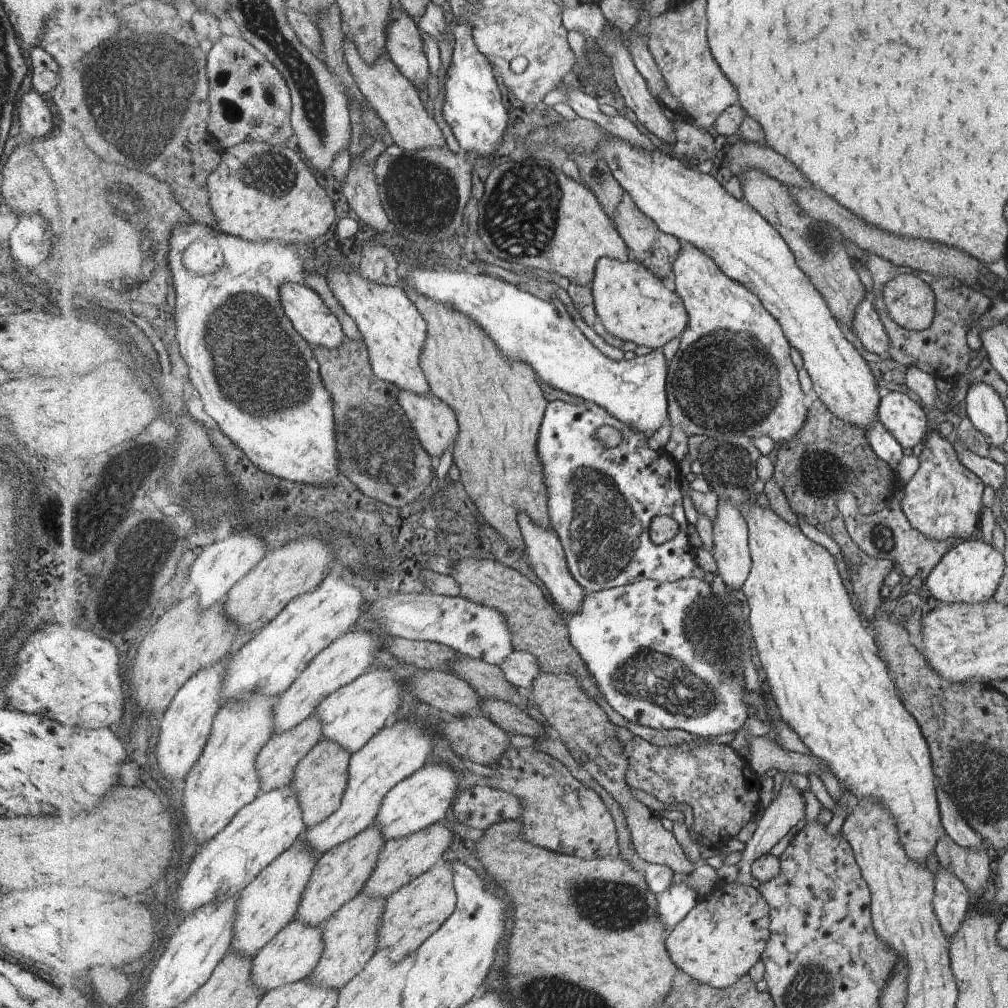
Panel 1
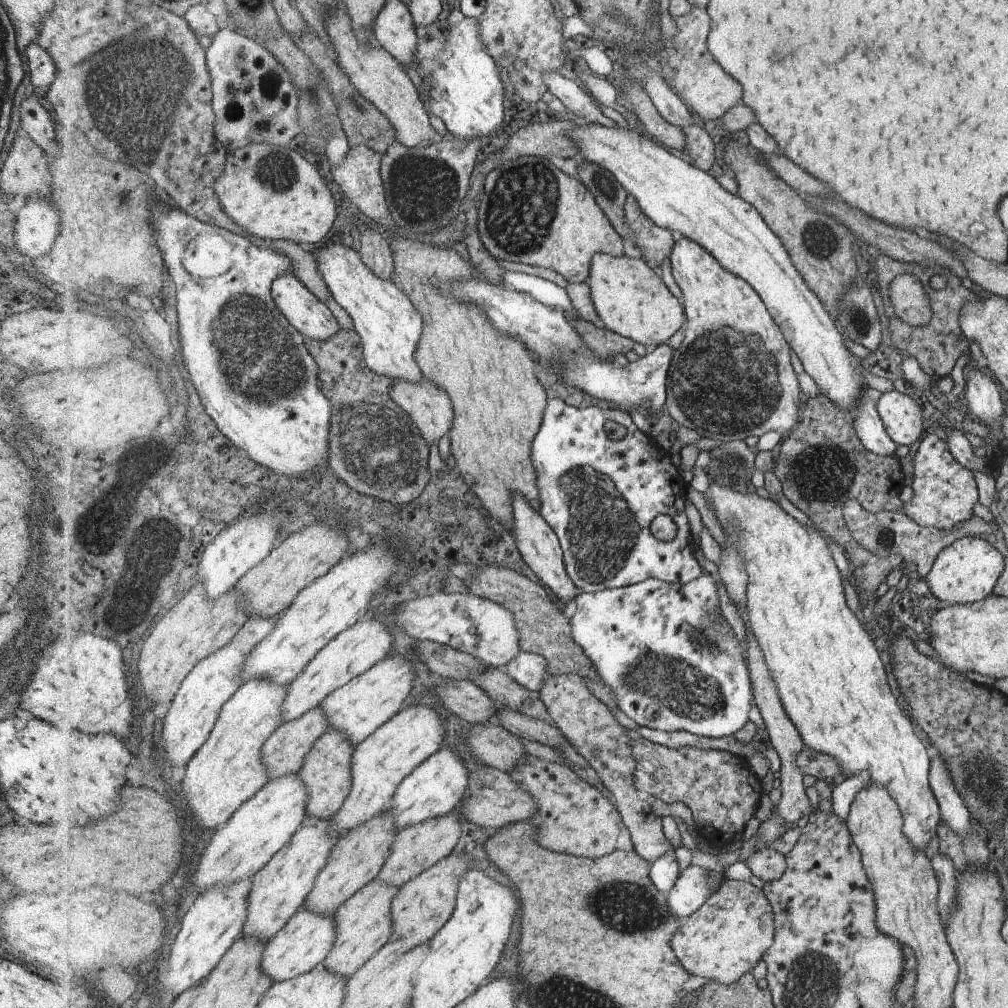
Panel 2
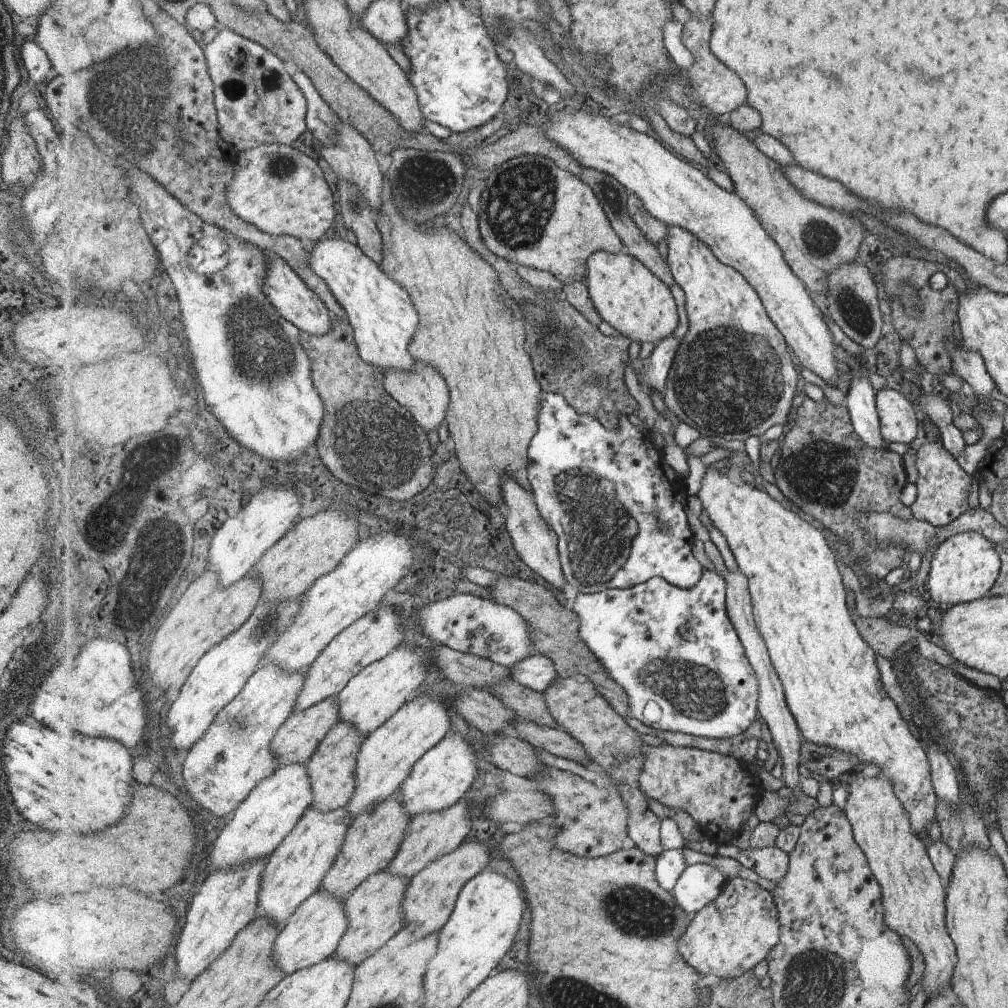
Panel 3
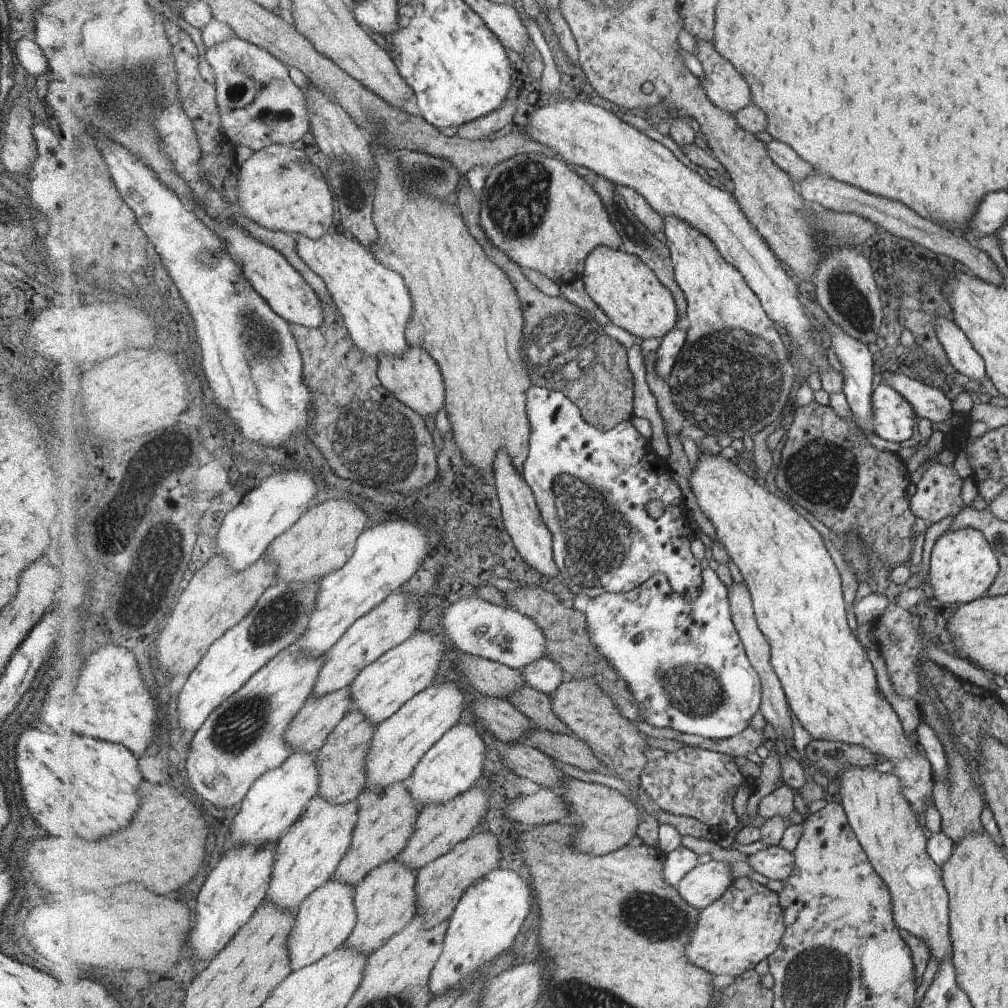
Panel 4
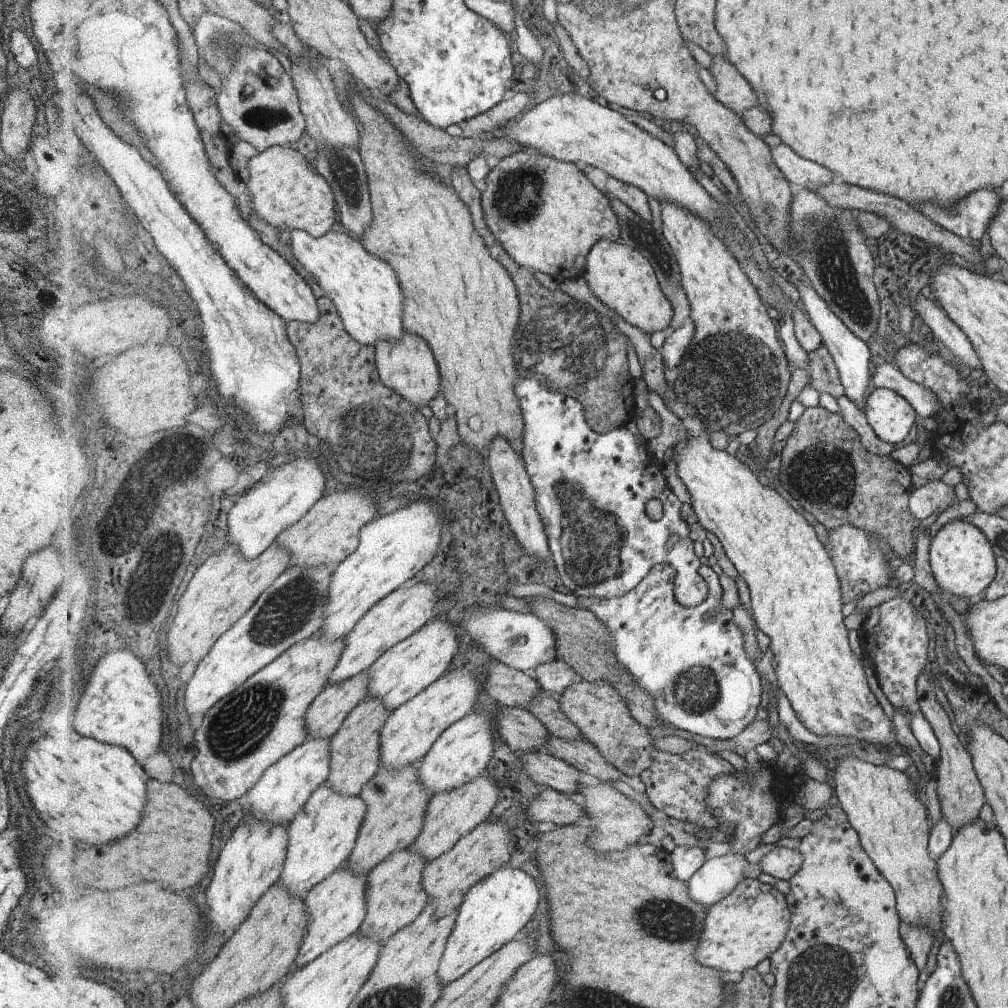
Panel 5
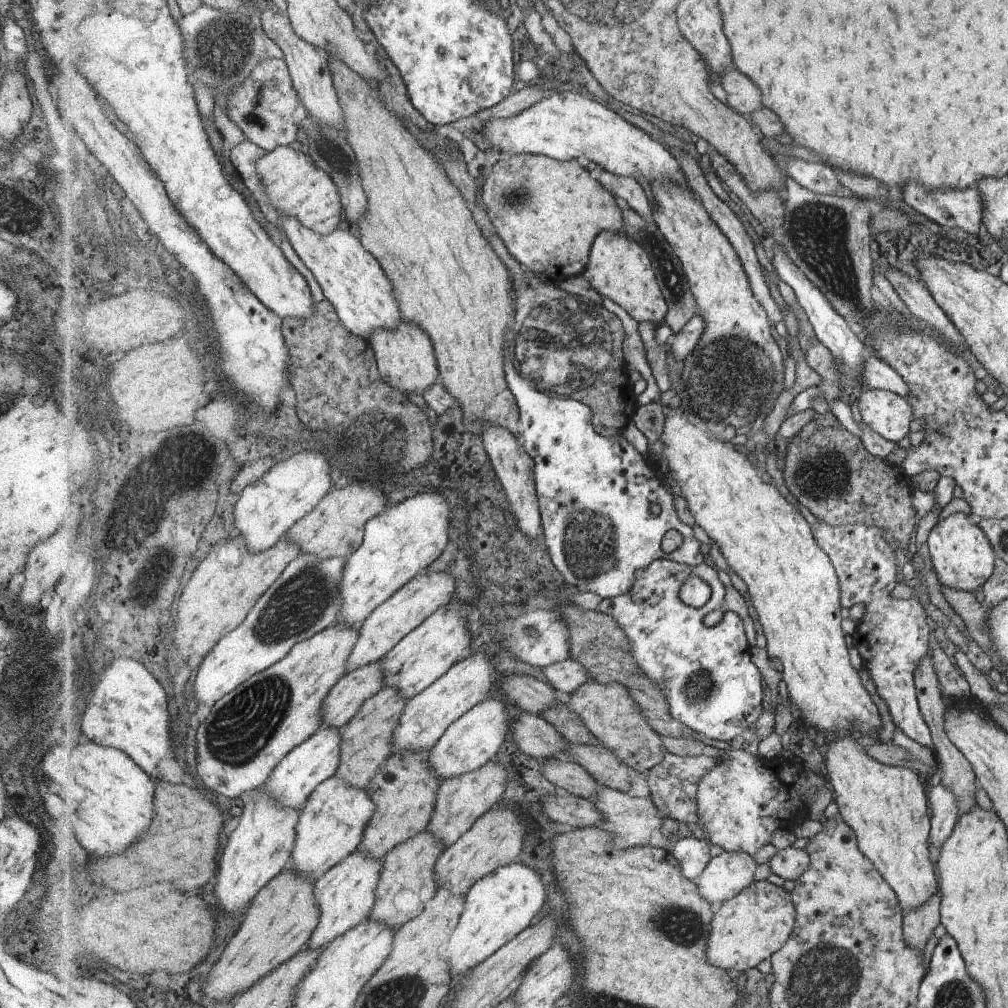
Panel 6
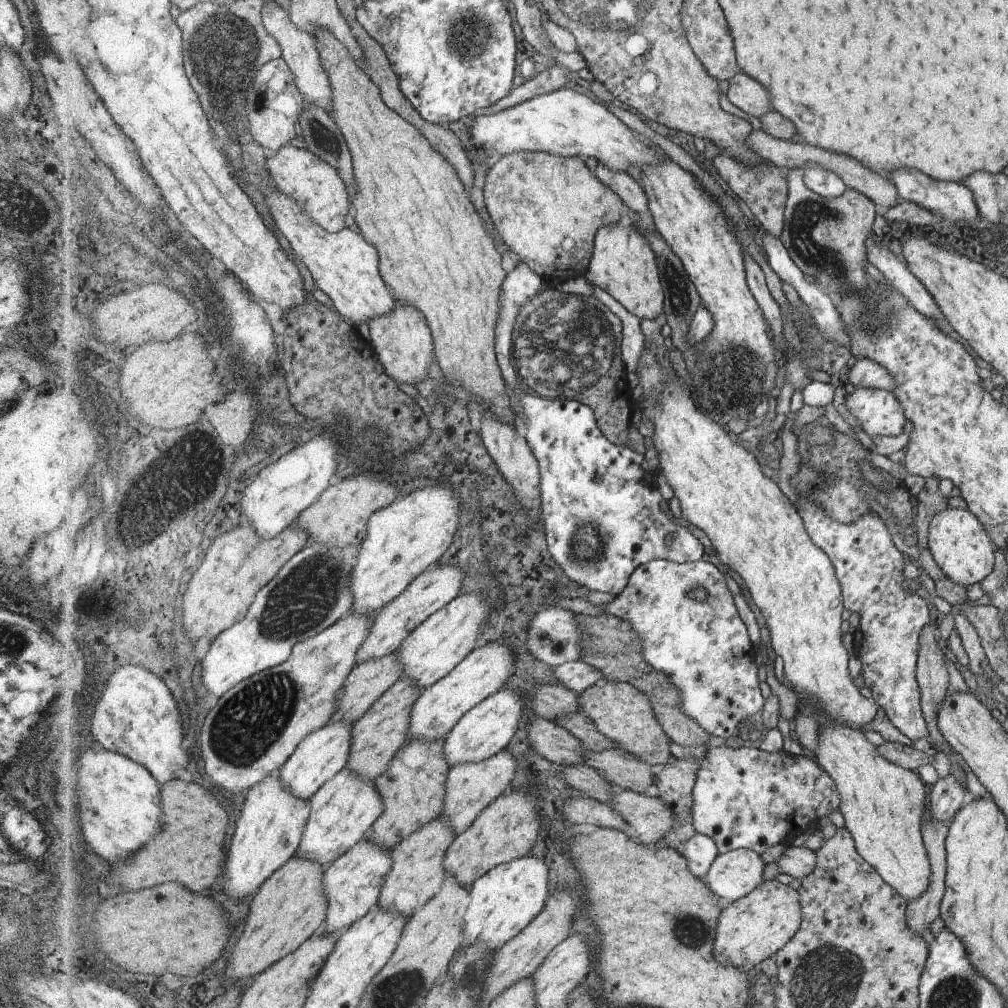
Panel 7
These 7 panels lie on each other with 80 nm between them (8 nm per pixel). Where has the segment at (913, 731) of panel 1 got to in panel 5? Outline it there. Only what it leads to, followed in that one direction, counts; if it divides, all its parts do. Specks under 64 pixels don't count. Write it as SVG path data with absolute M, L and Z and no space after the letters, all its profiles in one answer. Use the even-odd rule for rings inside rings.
M701 431L697 436L690 436L688 434L688 439L673 444L673 454L676 460L678 476L685 484L690 494L691 507L697 516L697 521L705 530L713 533L718 538L728 560L735 566L736 570L739 572L739 576L744 578L744 581L748 584L747 587L751 590L752 614L754 615L754 620L758 628L770 638L769 647L774 654L773 663L779 688L781 688L787 696L798 720L805 728L820 737L853 736L871 747L883 746L883 748L887 747L888 749L895 748L900 750L895 741L895 726L893 726L891 717L887 716L885 709L879 702L879 698L876 697L873 690L871 690L867 673L865 672L866 668L864 667L864 660L867 658L864 654L862 654L863 656L855 656L853 650L851 650L851 644L849 644L849 629L845 628L845 617L843 617L843 604L845 602L842 597L842 580L834 560L831 558L826 546L819 540L819 536L817 536L813 524L811 524L805 516L800 515L799 512L795 512L795 508L793 508L775 488L768 486L764 480L764 476L753 474L753 472L749 470L749 466L745 466L737 456L729 454L727 450L713 448L713 444L711 444L711 440L709 440L709 433L710 432L707 431Z

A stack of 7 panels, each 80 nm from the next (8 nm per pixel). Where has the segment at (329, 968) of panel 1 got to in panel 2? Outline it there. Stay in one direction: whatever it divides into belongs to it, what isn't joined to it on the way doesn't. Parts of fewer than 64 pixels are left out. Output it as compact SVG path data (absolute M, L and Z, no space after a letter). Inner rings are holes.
M375 879L346 900L336 910L338 940L323 965L331 972L351 978L376 952L393 940L392 904L399 891L399 887Z

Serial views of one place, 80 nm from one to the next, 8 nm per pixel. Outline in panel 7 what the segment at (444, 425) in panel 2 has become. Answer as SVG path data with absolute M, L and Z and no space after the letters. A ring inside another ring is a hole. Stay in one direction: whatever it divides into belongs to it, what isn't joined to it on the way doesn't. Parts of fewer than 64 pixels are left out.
M397 302L394 311L386 315L379 315L369 322L370 340L372 349L381 369L393 380L399 380L401 384L414 384L423 378L431 377L431 366L435 356L434 336L432 335L430 324L423 314L415 305Z

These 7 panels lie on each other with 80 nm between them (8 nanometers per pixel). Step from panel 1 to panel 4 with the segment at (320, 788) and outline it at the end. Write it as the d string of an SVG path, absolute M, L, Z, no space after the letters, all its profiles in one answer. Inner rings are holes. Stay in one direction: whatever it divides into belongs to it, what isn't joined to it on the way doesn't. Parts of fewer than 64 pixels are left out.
M355 709L338 724L325 746L318 752L320 762L319 795L335 804L355 801L362 794L368 783L367 760L377 726L361 710Z

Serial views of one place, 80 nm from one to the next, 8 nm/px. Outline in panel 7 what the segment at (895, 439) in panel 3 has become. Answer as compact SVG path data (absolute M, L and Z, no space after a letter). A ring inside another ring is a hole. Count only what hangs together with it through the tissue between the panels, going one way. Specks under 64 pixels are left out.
M856 387L844 404L869 437L899 436L907 424L906 412L893 391Z

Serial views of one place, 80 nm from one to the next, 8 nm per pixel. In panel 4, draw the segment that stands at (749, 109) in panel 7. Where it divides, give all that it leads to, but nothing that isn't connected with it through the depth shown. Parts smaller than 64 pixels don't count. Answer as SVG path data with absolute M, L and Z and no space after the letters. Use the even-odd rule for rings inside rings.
M700 38L696 43L695 51L704 74L701 82L710 102L731 114L753 105L750 85L738 69L717 52L711 40Z

